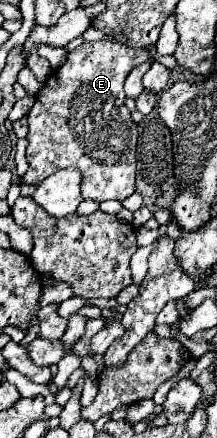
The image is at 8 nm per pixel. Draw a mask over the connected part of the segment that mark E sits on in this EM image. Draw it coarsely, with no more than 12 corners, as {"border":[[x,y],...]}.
{"border":[[84,42],[28,114],[28,172],[124,200],[138,130],[122,84],[150,50]]}

